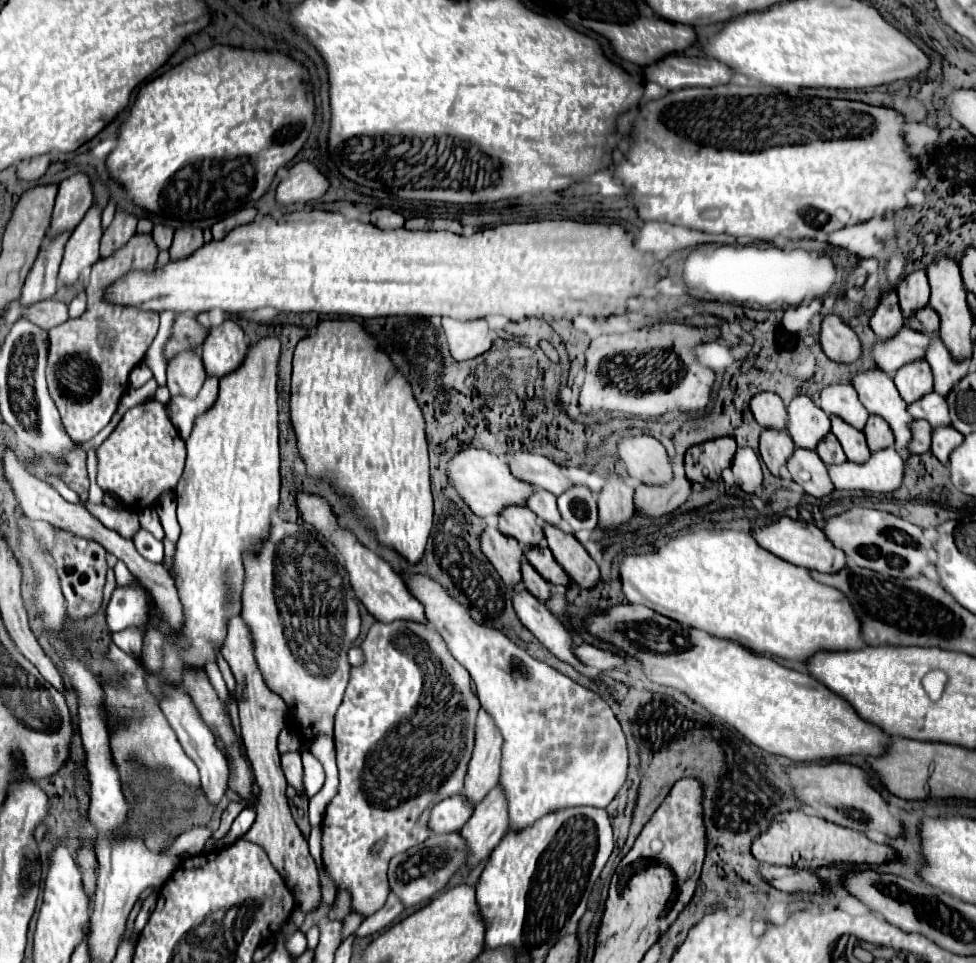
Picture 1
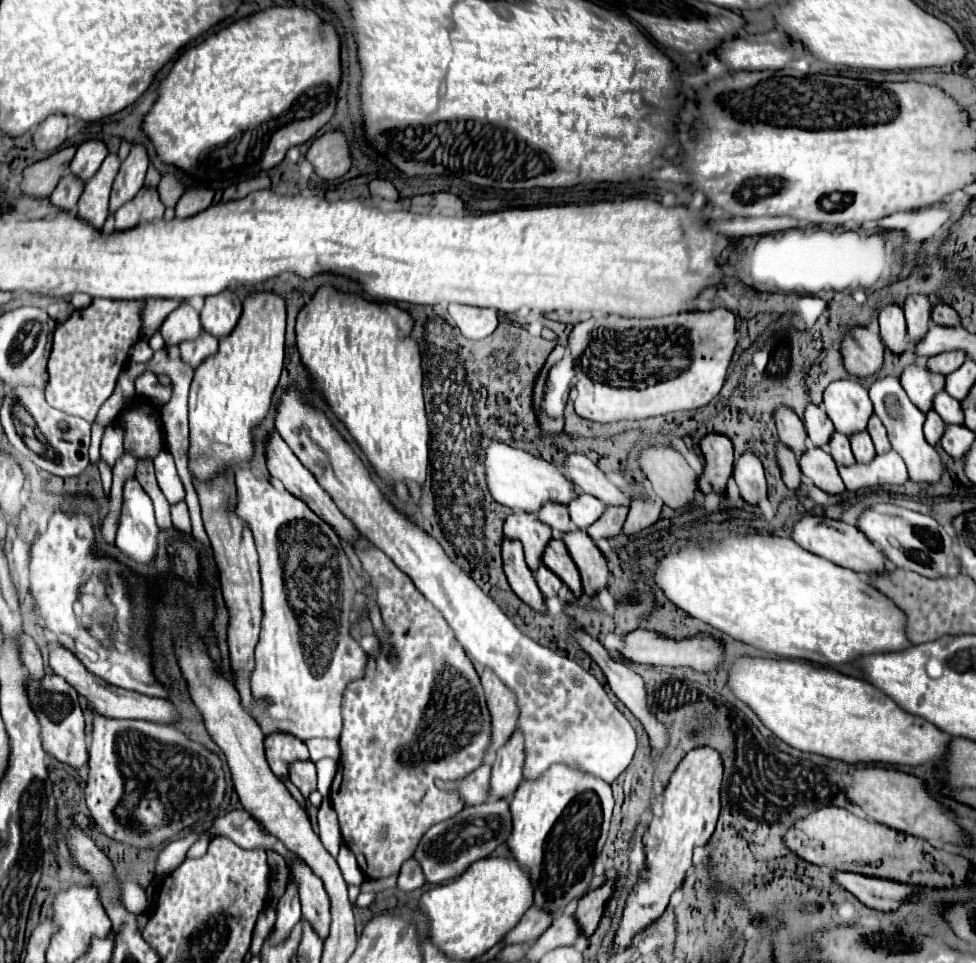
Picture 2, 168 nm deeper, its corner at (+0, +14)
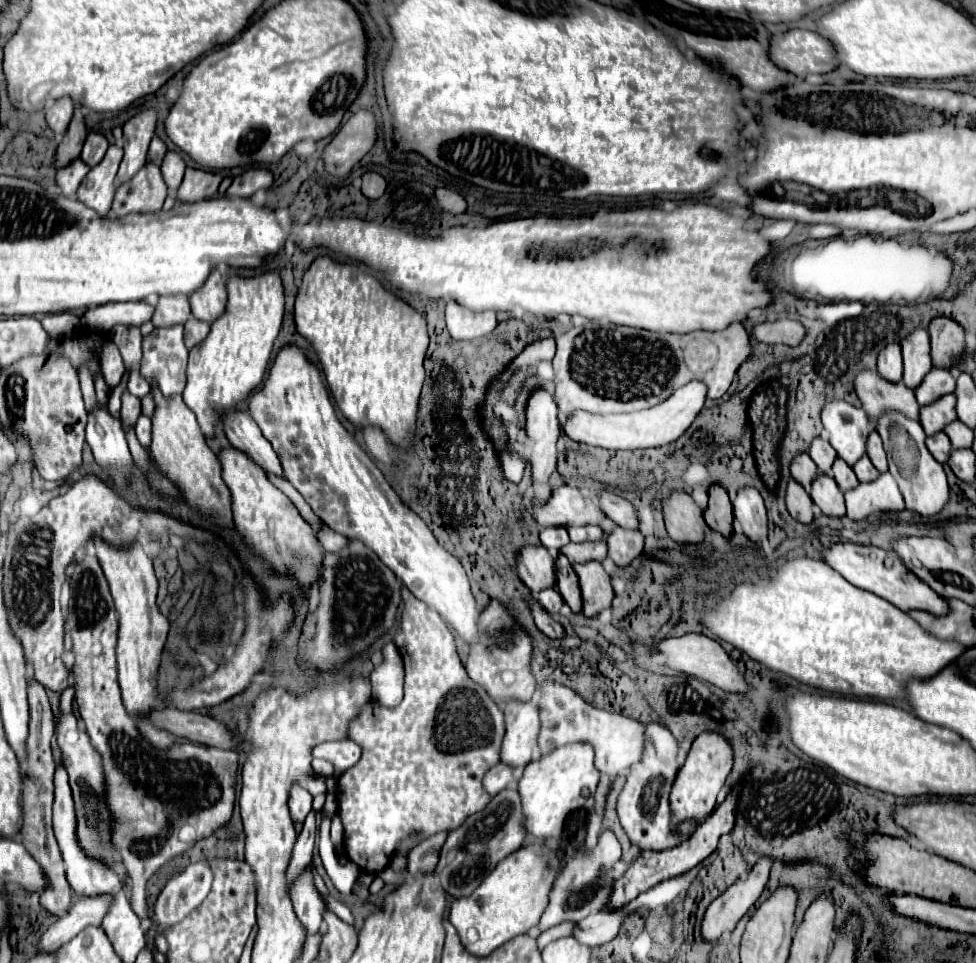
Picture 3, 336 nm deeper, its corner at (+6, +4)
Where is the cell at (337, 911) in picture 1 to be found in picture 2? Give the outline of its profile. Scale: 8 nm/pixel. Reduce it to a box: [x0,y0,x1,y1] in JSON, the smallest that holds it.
[336,845,364,887]

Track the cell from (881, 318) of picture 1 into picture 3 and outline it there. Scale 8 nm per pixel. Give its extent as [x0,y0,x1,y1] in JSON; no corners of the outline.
[878,343,902,383]

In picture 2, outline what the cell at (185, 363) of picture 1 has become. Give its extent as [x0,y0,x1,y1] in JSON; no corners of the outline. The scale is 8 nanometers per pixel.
[160,303,202,347]

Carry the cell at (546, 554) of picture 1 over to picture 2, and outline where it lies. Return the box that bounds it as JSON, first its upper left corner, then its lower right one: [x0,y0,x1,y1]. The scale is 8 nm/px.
[542,539,582,597]

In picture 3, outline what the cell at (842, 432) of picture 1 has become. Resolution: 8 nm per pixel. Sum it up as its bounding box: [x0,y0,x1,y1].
[854,455,880,483]

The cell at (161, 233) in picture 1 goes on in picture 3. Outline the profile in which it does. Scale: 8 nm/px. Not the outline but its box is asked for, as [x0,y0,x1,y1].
[162,151,186,195]

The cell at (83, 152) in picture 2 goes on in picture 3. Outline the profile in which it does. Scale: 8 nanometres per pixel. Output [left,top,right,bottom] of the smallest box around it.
[80,131,108,165]

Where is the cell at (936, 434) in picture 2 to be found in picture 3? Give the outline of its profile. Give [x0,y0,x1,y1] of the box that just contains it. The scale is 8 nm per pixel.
[926,433,952,463]

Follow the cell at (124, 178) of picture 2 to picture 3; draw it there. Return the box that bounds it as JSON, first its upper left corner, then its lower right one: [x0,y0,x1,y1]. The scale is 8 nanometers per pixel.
[118,109,156,183]

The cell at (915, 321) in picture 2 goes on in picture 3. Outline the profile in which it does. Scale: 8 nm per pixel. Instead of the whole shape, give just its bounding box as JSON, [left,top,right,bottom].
[902,329,932,389]

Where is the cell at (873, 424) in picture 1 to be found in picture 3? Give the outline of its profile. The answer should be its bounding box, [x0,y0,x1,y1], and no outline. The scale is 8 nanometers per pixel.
[868,431,888,473]

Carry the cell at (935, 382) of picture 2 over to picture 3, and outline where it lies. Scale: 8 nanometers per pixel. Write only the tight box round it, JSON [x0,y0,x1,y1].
[920,395,956,435]

